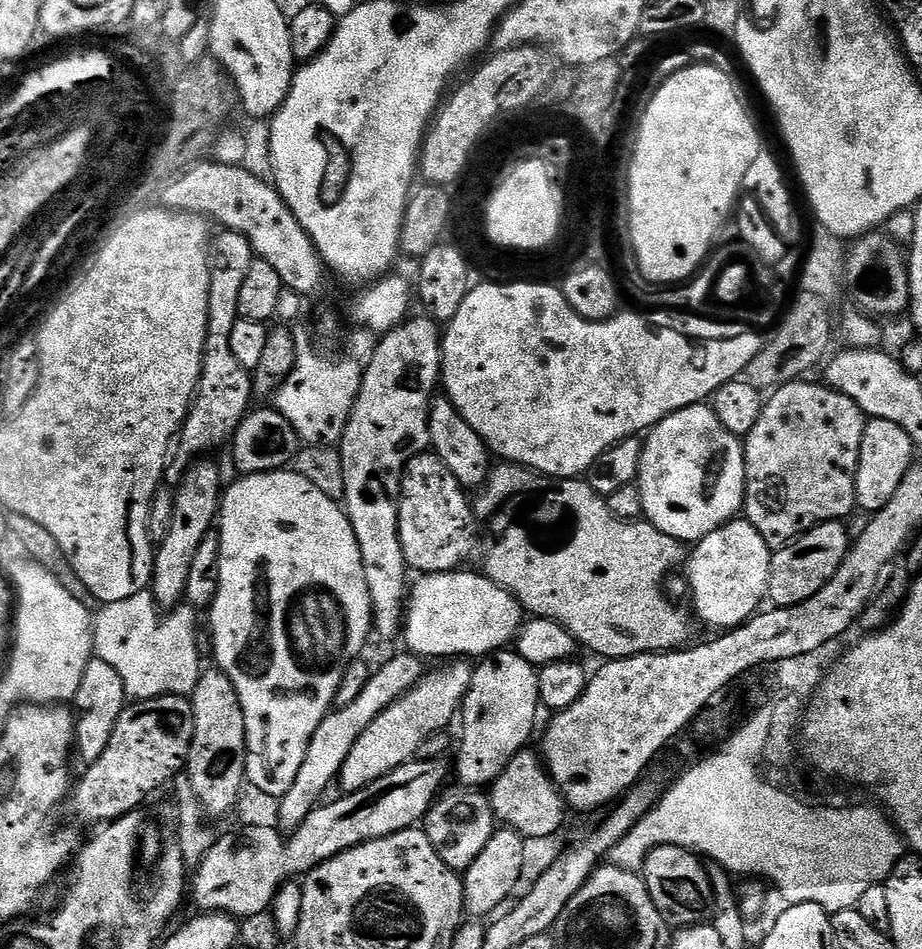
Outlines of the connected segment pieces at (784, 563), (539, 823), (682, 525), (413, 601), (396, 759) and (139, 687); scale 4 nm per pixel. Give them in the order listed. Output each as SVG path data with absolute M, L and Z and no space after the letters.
M827 520L816 524L809 532L797 536L795 540L777 548L772 554L770 566L770 582L767 599L775 607L789 608L806 602L806 598L814 598L830 578L842 566L850 547L849 529L839 520Z
M532 750L518 753L516 757L502 770L502 774L491 785L490 799L492 814L503 827L513 828L521 836L532 840L544 840L552 836L564 824L566 805L556 784L548 775L543 759L536 756Z
M707 403L695 404L670 414L643 437L642 460L636 485L642 494L643 519L662 534L681 542L699 542L714 530L737 519L744 507L746 462L741 437L730 434Z
M457 570L454 572L429 572L421 575L420 580L411 585L410 595L406 600L406 619L404 621L404 627L402 629L402 640L405 640L407 651L411 652L412 655L421 658L429 658L428 656L456 656L452 658L472 658L468 656L476 656L475 658L487 658L492 655L493 652L498 652L507 649L509 645L515 641L516 635L520 632L520 626L526 619L526 613L521 608L518 601L513 598L511 594L504 588L500 588L492 580L488 579L487 576L481 574L479 571L476 572L464 572L468 570Z
M468 662L453 664L456 664L453 668L429 671L403 698L394 701L386 710L382 710L382 714L378 714L378 718L374 718L374 722L370 722L340 767L338 784L344 787L345 793L362 790L378 778L390 774L390 770L408 763L419 753L427 739L443 733L455 716L457 719L464 696L472 686L474 668Z
M151 591L103 605L93 619L93 653L120 674L127 701L160 696L188 696L202 671L198 646L198 614L187 604L164 615Z

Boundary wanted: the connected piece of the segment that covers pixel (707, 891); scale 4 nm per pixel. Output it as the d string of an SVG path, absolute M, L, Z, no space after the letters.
M673 844L658 846L644 859L644 867L642 869L644 885L648 888L648 893L654 902L654 906L658 906L658 910L669 925L691 926L705 923L712 906L712 887L708 885L708 874L705 865L703 863L700 865L700 863L702 863L702 860L697 853L686 848L679 848Z

